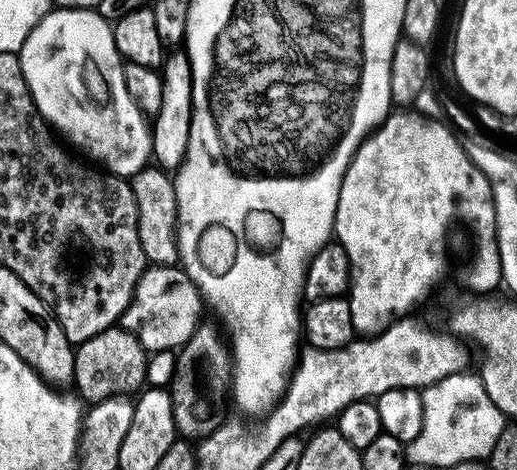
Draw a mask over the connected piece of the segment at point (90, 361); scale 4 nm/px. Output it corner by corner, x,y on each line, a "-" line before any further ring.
120,325
109,327
74,347
73,386
77,394
90,405
130,389
126,387
141,388
146,383
147,358
148,353
132,333
123,330

